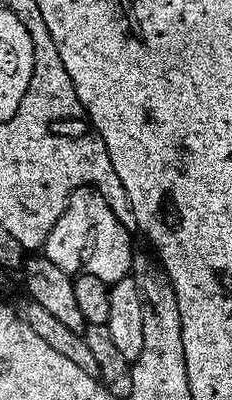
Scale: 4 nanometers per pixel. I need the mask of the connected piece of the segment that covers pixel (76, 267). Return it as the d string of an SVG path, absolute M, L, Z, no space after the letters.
M85 186L71 194L41 251L45 258L57 265L57 269L69 276L92 275L101 277L101 281L110 285L130 276L136 252L131 248L132 232L115 216L115 208L108 196L106 199L99 191L102 190Z

